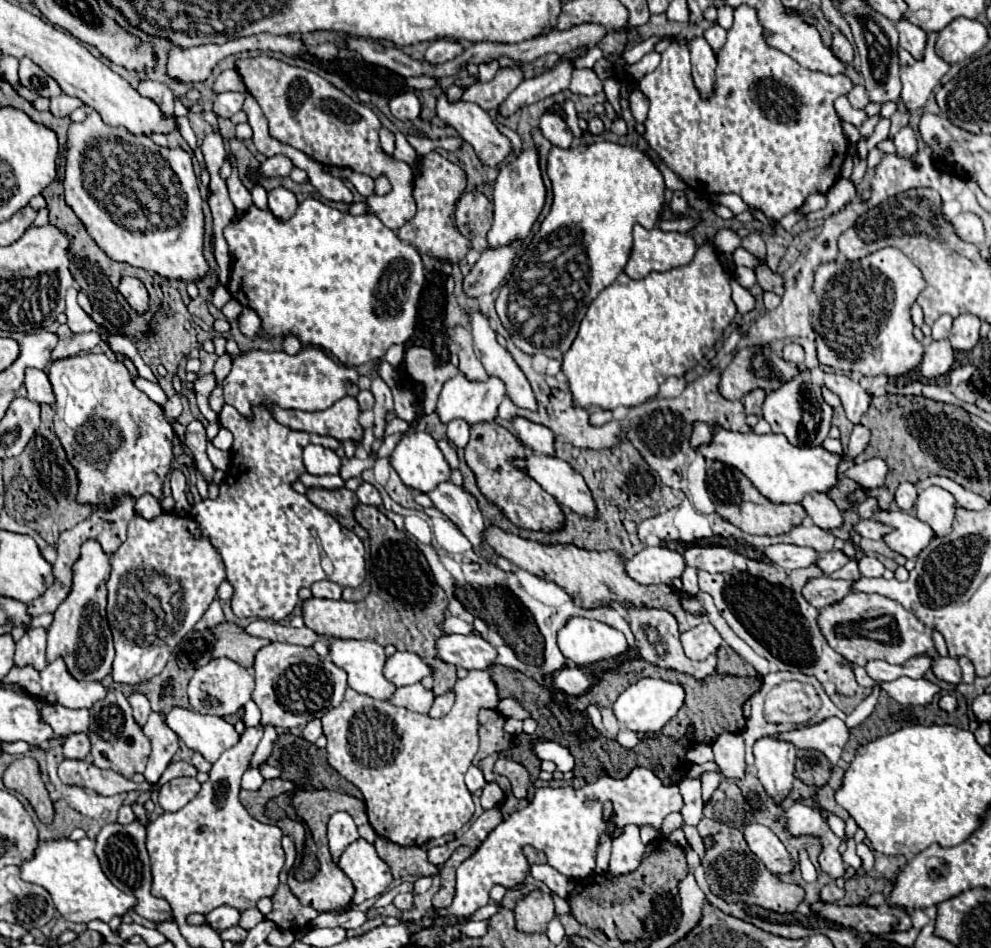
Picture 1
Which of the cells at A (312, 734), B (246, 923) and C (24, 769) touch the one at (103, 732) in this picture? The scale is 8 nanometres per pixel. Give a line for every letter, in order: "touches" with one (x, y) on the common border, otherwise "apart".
A: apart
B: apart
C: apart

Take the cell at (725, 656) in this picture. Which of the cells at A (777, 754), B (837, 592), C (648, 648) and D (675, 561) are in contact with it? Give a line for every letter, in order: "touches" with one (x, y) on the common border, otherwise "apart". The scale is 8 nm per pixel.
A: apart
B: apart
C: touches (716, 664)
D: apart

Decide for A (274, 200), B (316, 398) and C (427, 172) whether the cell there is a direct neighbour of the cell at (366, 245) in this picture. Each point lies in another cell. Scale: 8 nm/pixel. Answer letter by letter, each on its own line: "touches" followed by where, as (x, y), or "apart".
A: touches (281, 219)
B: touches (339, 361)
C: touches (409, 243)

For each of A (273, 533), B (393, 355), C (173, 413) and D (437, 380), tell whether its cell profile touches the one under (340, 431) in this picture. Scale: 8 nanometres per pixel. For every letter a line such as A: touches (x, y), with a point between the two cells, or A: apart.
A: touches (302, 430)
B: apart
C: apart
D: apart

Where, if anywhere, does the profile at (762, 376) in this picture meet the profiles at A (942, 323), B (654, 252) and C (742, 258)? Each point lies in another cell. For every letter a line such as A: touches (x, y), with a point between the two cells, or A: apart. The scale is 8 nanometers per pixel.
A: apart
B: apart
C: apart

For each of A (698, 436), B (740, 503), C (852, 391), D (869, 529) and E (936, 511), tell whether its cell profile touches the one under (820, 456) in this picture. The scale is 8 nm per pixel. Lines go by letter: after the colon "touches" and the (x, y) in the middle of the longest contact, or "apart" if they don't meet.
A: touches (710, 442)
B: touches (753, 483)
C: apart
D: apart
E: apart

